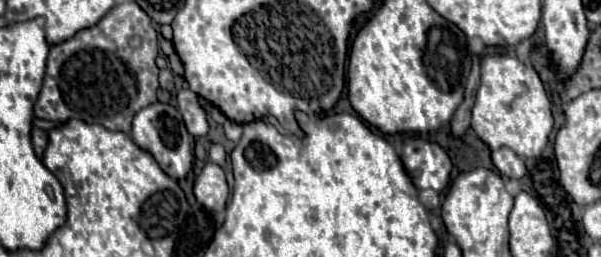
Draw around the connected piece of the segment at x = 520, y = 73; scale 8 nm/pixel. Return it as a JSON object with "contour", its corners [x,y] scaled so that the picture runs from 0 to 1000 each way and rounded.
{"contour":[[[809,218],[802,233],[802,335],[792,366],[792,405],[785,420],[785,506],[795,521],[802,553],[815,568],[815,584],[829,584],[832,568],[852,576],[865,615],[889,615],[899,607],[908,553],[912,521],[918,506],[918,436],[915,436],[915,389],[905,358],[905,335],[895,304],[895,288],[872,257],[865,233],[849,226],[849,218]]]}

